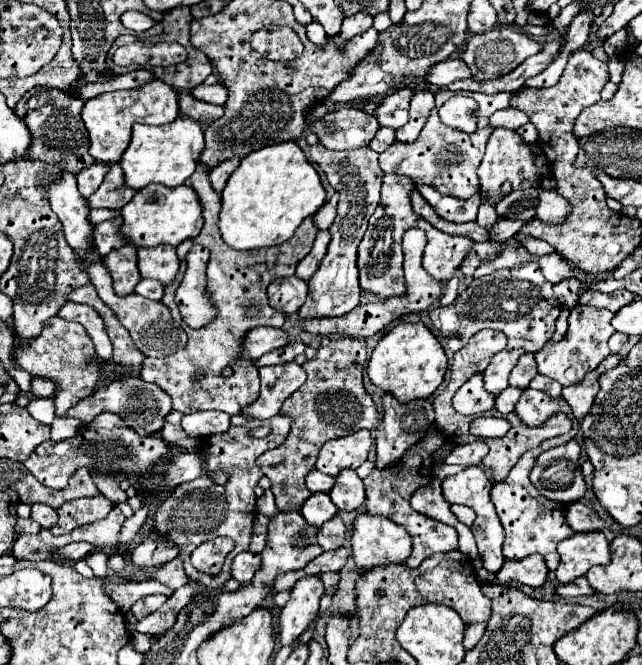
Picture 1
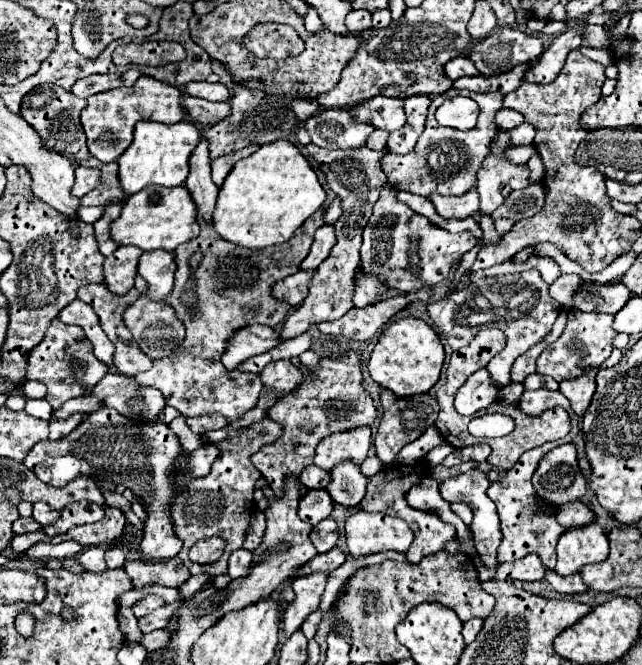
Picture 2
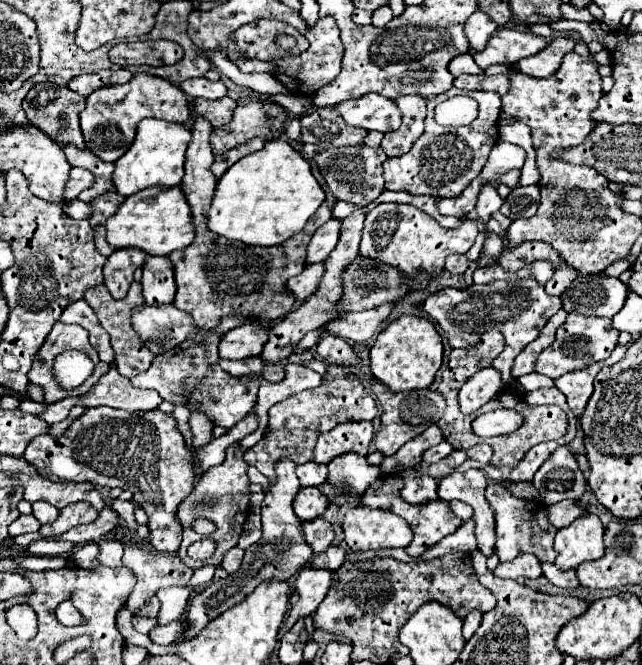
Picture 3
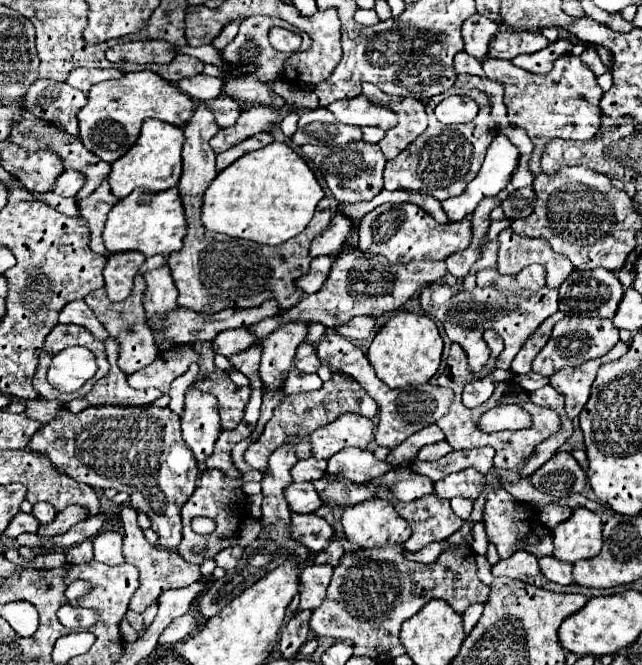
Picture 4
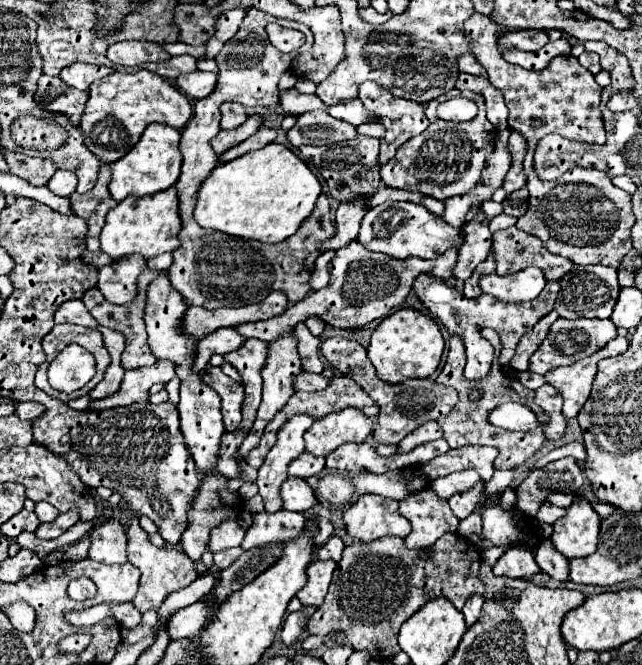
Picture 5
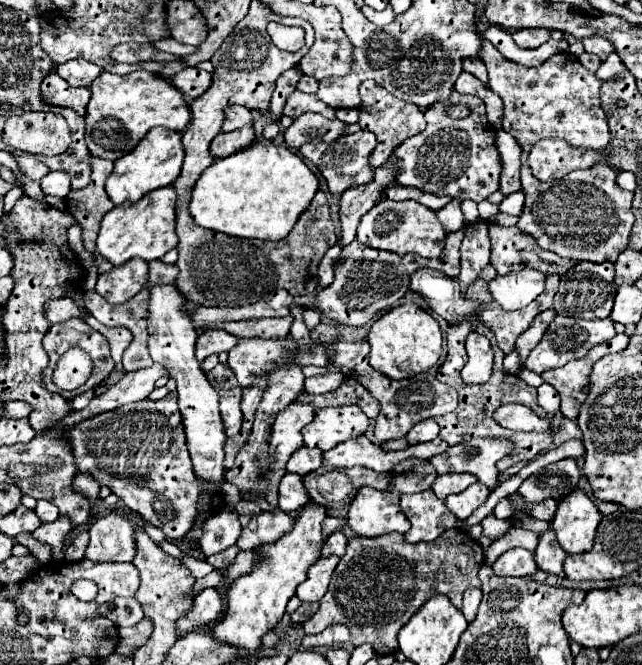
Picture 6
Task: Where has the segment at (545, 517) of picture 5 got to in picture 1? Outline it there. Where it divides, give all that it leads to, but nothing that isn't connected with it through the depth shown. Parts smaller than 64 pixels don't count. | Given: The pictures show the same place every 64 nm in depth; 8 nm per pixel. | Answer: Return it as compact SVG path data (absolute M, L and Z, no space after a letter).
M574 502L566 510L568 524L574 532L600 532L604 530L604 520L586 504Z

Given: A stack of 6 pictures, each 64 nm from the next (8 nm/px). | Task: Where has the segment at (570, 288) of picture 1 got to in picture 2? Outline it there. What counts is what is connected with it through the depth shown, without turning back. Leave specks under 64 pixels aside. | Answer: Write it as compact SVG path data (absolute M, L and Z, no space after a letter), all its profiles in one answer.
M562 274L556 282L550 284L550 296L560 302L564 310L572 310L574 292L580 286L580 278L576 274Z

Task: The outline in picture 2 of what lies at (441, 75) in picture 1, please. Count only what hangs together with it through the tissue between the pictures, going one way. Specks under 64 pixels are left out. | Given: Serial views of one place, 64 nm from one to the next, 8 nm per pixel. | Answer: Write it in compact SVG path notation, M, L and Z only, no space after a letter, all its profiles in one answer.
M456 56L444 66L444 76L450 80L458 80L462 76L476 76L476 66L466 56Z

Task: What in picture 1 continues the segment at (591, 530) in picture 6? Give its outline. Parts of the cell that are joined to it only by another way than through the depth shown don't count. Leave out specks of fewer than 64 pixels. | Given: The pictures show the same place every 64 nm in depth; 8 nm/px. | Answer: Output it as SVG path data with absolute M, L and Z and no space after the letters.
M602 532L574 534L558 544L560 566L554 572L560 584L570 584L578 576L586 576L592 566L606 566L610 562L610 546Z

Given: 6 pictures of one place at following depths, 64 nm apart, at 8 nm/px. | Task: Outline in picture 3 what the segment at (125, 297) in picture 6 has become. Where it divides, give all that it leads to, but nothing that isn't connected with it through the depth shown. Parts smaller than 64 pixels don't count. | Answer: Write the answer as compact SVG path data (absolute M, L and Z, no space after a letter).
M120 248L114 250L104 264L104 284L108 288L108 292L112 294L112 298L124 298L130 284L132 284L132 276L134 270L142 266L142 260L146 258L144 252L140 252L138 248Z

